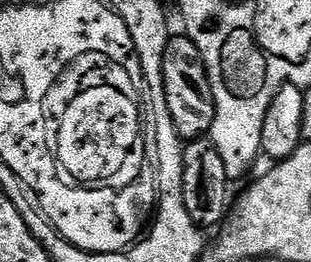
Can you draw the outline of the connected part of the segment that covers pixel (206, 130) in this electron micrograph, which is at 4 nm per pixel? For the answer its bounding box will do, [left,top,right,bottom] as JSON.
[162,36,215,140]

